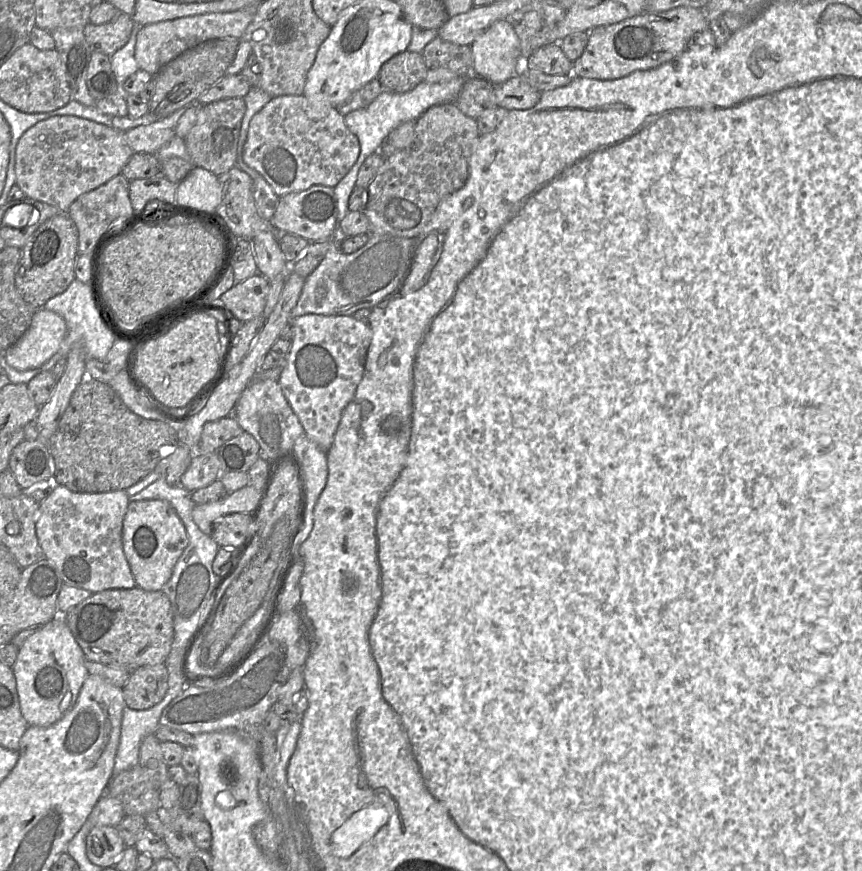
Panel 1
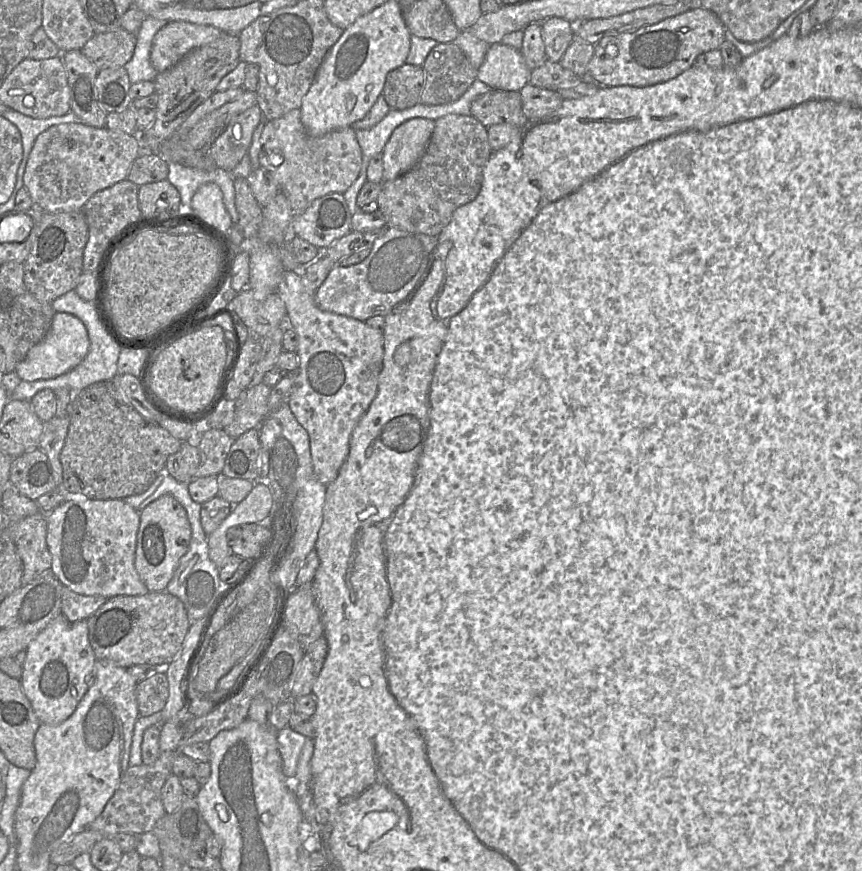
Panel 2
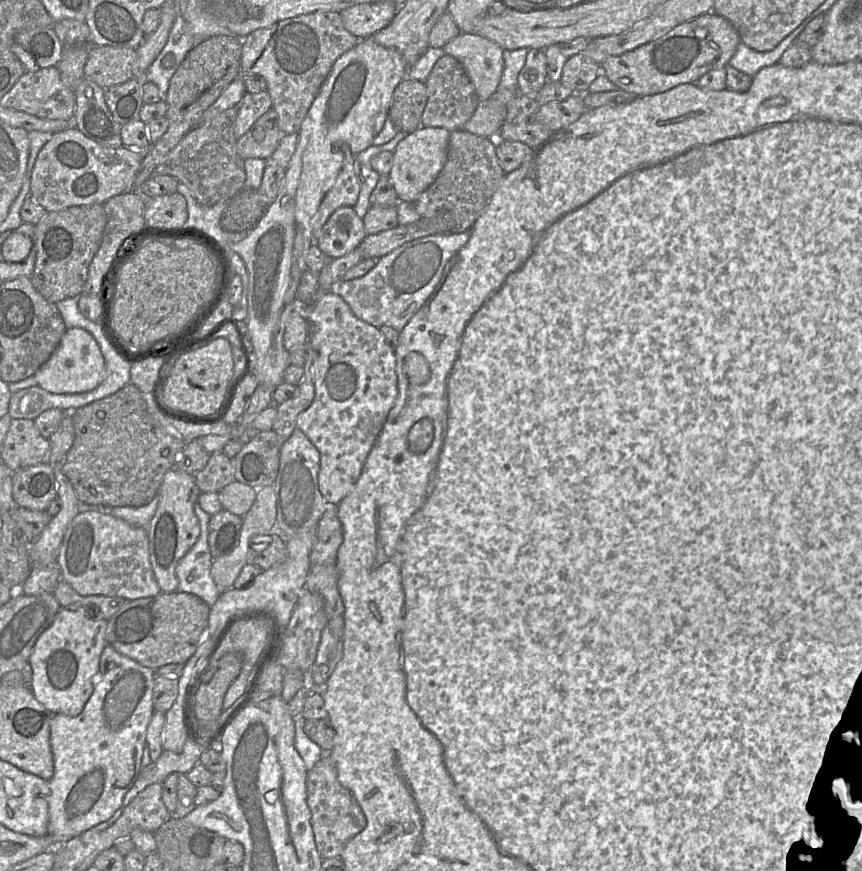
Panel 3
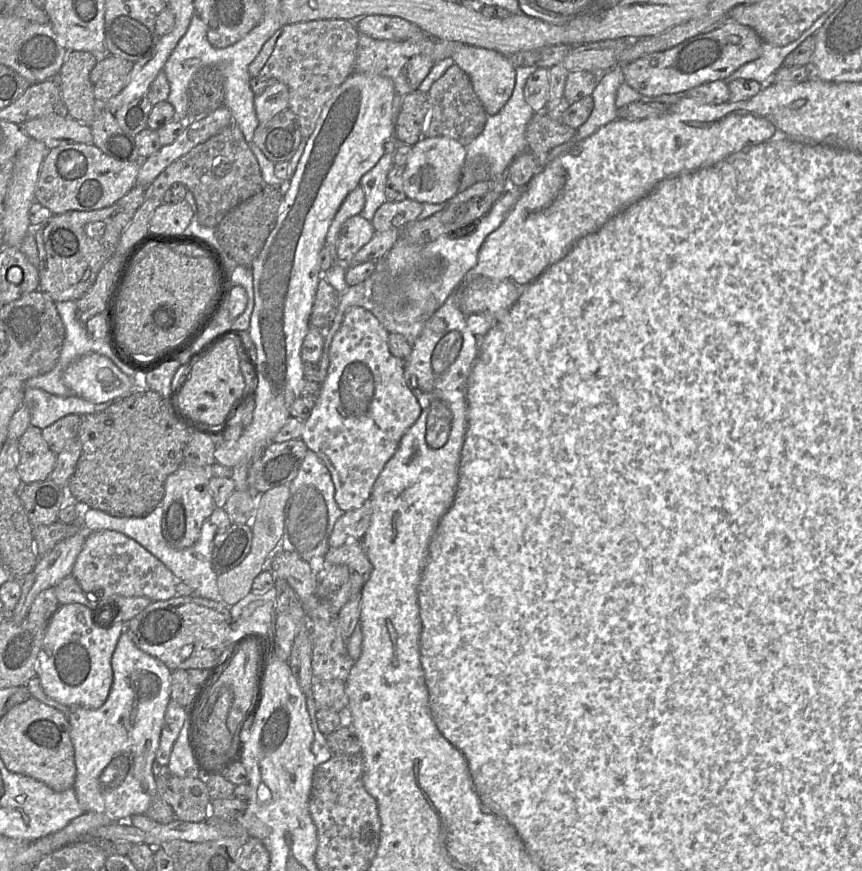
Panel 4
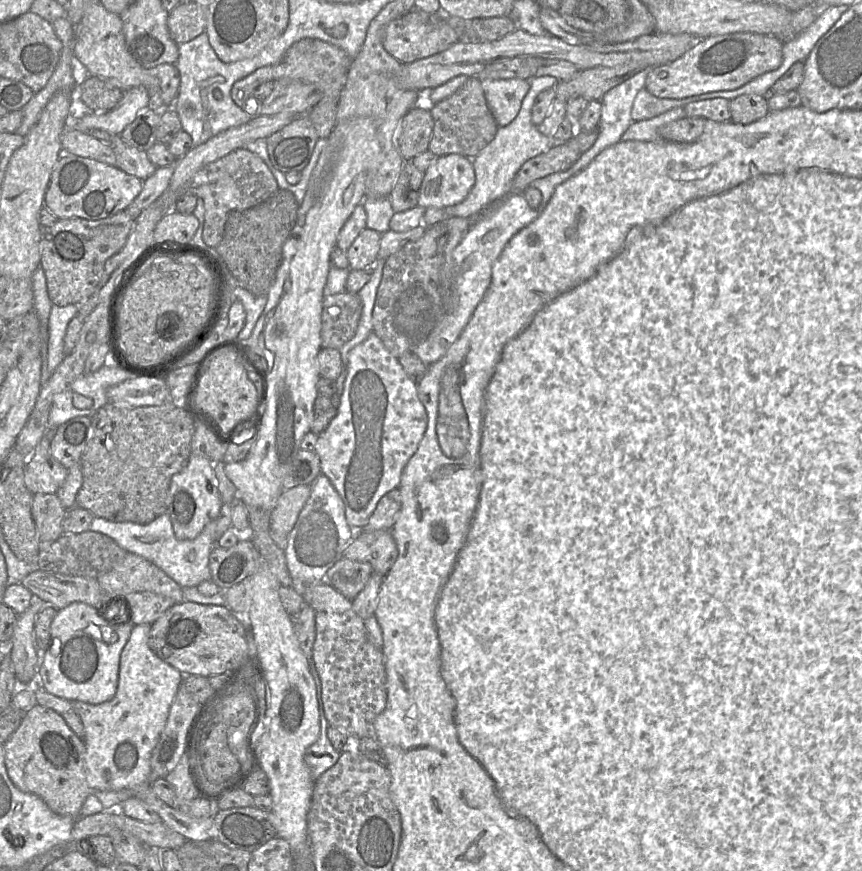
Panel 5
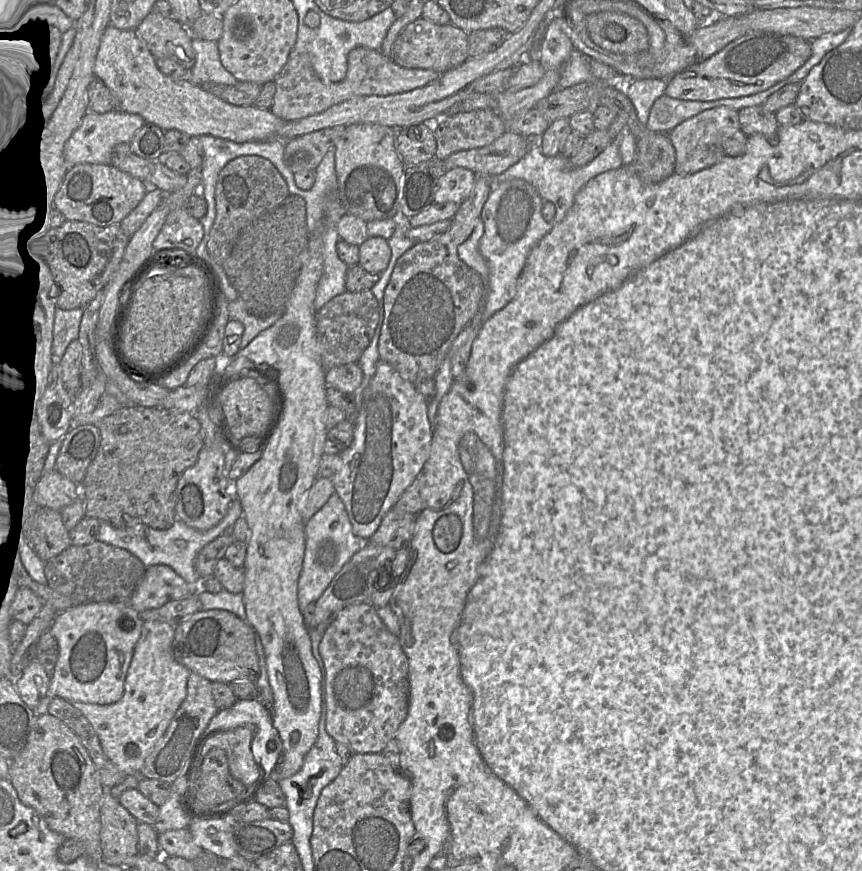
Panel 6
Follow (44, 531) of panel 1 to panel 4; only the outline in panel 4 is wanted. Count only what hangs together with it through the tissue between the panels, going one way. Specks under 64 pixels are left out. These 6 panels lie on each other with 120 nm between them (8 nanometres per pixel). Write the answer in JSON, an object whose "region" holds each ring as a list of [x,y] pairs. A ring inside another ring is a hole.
{"region":[[[111,530],[89,533],[76,558],[71,576],[94,600],[94,595],[106,598],[145,597],[151,601],[165,601],[177,596],[178,579],[174,574],[139,543]]]}

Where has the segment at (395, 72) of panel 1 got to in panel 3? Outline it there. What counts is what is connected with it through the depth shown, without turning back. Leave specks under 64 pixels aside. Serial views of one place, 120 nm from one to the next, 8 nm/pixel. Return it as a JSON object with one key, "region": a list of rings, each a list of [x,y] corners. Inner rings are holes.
{"region":[[[406,76],[397,85],[390,104],[389,118],[398,130],[411,133],[422,126],[427,96],[426,82]]]}

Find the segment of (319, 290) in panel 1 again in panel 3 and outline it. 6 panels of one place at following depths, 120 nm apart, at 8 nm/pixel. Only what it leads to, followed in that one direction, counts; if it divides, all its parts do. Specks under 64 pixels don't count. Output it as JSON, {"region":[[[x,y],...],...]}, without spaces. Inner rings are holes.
{"region":[[[470,231],[437,234],[404,243],[377,259],[376,265],[362,277],[339,279],[331,292],[341,296],[356,317],[377,328],[390,326],[401,331],[425,305],[438,287],[448,261],[468,242]]]}

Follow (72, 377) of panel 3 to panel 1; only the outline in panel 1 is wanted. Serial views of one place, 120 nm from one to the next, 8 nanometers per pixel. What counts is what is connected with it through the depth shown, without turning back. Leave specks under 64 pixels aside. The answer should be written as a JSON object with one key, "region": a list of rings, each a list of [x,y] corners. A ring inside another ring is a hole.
{"region":[[[37,309],[28,330],[4,351],[4,358],[19,371],[41,367],[60,351],[66,335],[66,322],[60,315]]]}

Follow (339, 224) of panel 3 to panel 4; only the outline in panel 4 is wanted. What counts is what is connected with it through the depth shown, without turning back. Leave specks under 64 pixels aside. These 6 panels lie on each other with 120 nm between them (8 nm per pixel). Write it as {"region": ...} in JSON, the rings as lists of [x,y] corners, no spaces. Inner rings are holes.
{"region":[[[360,214],[348,218],[341,227],[336,245],[339,262],[349,263],[375,233],[371,222]]]}

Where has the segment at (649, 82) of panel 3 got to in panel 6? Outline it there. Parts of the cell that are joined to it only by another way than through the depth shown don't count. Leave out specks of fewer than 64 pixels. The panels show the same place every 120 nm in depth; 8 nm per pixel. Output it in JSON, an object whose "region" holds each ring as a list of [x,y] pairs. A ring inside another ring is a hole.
{"region":[[[749,32],[704,61],[698,61],[667,80],[665,95],[689,101],[739,98],[762,92],[786,80],[811,57],[811,42],[790,35]]]}

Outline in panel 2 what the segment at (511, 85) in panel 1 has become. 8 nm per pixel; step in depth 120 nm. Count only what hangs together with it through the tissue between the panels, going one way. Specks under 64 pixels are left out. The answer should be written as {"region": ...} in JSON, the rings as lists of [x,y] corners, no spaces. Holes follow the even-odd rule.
{"region":[[[531,85],[520,90],[522,110],[531,123],[538,122],[556,111],[564,100],[557,91]]]}

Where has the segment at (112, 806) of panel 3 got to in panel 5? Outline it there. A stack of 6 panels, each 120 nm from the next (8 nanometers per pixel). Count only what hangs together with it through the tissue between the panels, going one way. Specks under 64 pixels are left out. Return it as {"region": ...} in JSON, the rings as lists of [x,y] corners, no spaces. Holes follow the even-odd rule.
{"region":[[[145,624],[145,625],[139,625],[134,626],[131,635],[129,637],[129,640],[125,647],[123,648],[121,652],[120,657],[120,668],[119,668],[119,679],[118,679],[118,687],[116,694],[114,698],[109,701],[102,704],[88,704],[81,701],[71,701],[71,705],[74,709],[74,711],[79,715],[81,718],[81,721],[84,726],[85,730],[85,738],[84,738],[84,744],[85,744],[85,773],[86,773],[86,781],[90,789],[96,790],[96,791],[119,791],[122,789],[130,789],[133,791],[133,796],[141,799],[144,801],[154,812],[156,812],[160,818],[161,821],[172,830],[182,834],[186,839],[189,841],[201,841],[201,840],[216,840],[217,830],[215,826],[213,826],[213,817],[208,818],[194,818],[190,817],[188,815],[183,814],[182,812],[175,810],[171,807],[169,807],[165,802],[163,802],[161,799],[159,799],[151,788],[151,783],[149,782],[149,776],[152,772],[151,766],[150,766],[150,758],[152,756],[152,751],[157,745],[160,735],[166,725],[166,722],[168,720],[169,712],[171,705],[173,703],[173,700],[180,688],[181,682],[182,682],[182,674],[169,665],[168,663],[161,660],[154,651],[149,646],[149,636],[150,636],[150,630],[151,625]]]}

